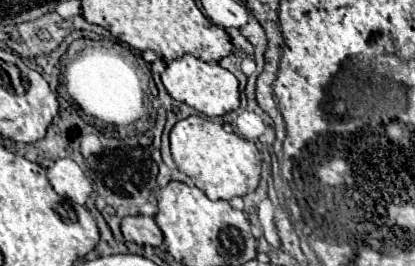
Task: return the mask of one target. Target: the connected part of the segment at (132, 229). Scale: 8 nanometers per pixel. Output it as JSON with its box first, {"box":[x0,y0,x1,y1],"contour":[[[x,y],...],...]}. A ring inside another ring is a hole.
{"box":[122,216,164,246],"contour":[[[126,216],[122,220],[122,234],[128,242],[140,246],[160,246],[164,240],[162,230],[150,216]]]}

